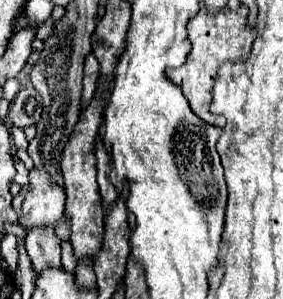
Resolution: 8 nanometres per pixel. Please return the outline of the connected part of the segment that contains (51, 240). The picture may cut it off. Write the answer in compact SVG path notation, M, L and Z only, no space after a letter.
M30 230L26 236L26 252L36 274L60 266L60 240L54 230Z

